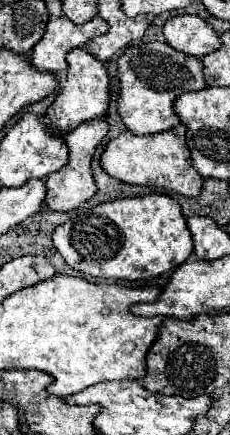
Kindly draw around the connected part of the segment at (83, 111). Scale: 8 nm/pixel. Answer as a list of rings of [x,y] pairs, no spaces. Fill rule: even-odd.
[[[76,48],[74,52],[70,52],[66,56],[66,62],[68,62],[66,82],[62,84],[56,100],[48,106],[46,114],[42,116],[42,122],[56,134],[68,134],[82,122],[104,118],[104,114],[108,110],[108,102],[110,102],[110,94],[108,94],[110,78],[108,78],[106,66],[102,62],[94,60],[94,56],[90,56],[82,48]]]

